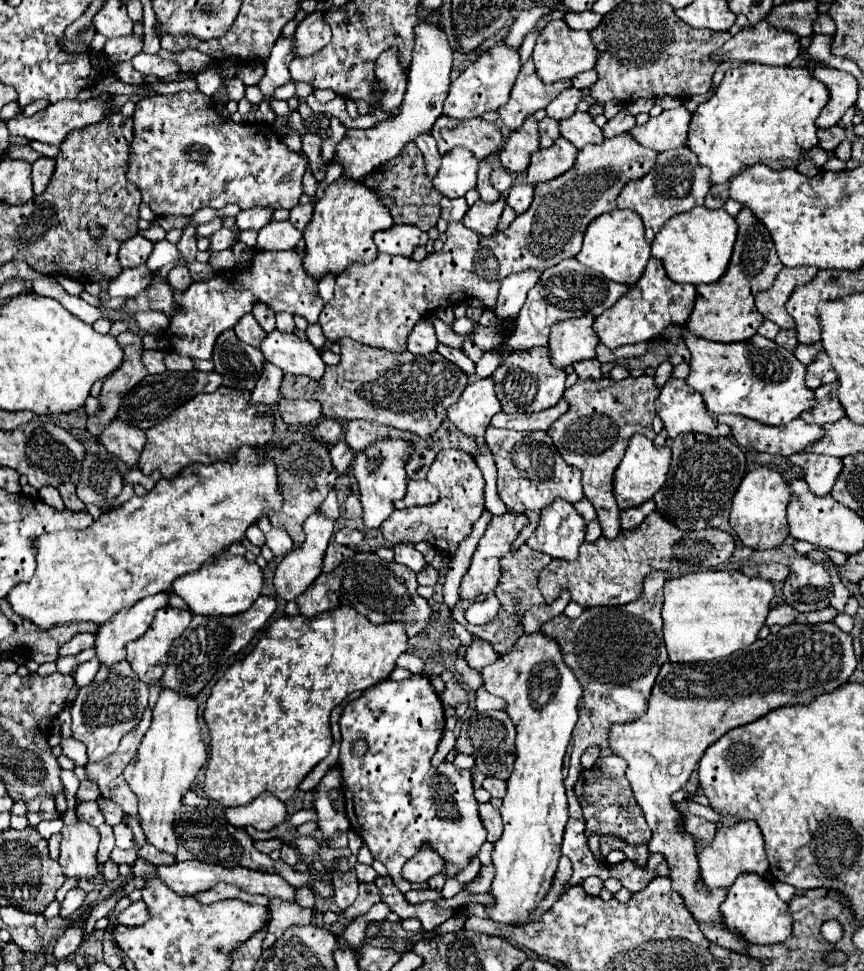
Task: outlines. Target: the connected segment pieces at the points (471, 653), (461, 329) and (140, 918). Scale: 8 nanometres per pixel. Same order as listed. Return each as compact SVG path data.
M474 640L472 644L468 644L466 648L466 654L464 654L466 662L474 668L474 670L480 670L482 666L486 664L492 664L498 660L498 654L494 652L494 648L486 642L486 640Z
M458 318L458 320L454 320L454 324L452 324L452 330L456 332L456 334L460 334L460 336L470 336L474 330L476 330L476 326L478 326L478 322L474 322L474 320L470 320L470 318Z
M142 900L130 904L130 908L120 912L120 916L118 916L118 924L124 924L124 926L140 926L146 920L148 920L148 908Z

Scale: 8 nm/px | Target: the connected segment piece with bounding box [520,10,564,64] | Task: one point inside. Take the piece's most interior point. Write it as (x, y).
(529, 42)

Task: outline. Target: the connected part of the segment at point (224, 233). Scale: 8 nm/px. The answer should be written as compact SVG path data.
M220 228L214 236L210 236L210 252L220 252L220 250L226 250L226 248L232 248L234 242L232 242L232 230L228 228Z

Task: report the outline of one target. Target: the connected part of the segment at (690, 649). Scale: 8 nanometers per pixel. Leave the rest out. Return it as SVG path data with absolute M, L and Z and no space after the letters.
M708 570L666 580L664 588L664 644L670 662L710 662L750 646L770 610L774 586L762 578L748 578L738 570Z

